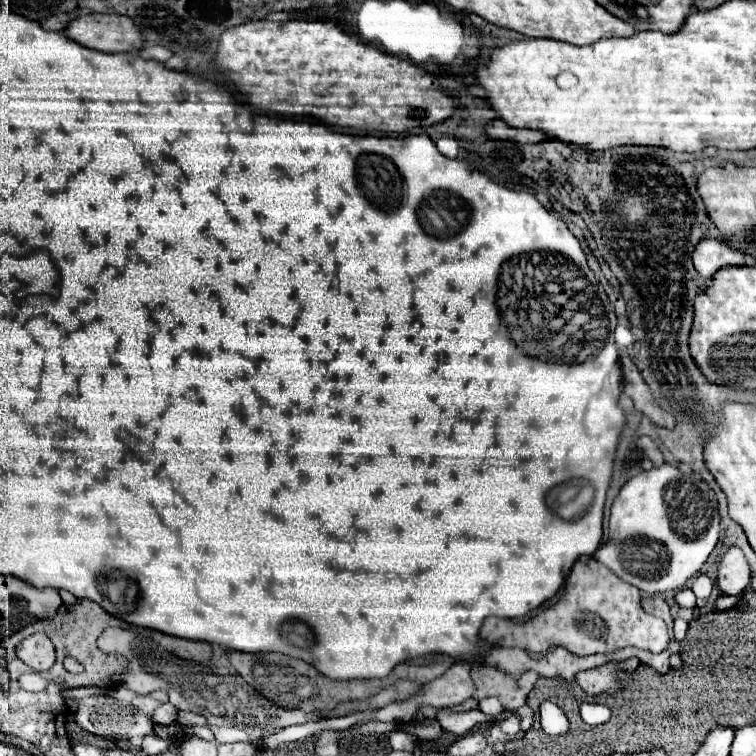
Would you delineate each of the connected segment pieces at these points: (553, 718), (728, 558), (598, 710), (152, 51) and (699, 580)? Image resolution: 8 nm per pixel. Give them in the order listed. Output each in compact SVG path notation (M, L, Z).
M543 702L541 704L541 728L549 736L559 736L569 732L569 722L565 712L553 704L553 702Z
M729 548L721 562L719 562L719 572L717 572L717 586L723 594L737 596L741 594L751 582L751 570L749 564L739 548Z
M583 701L580 704L580 714L585 723L596 726L607 722L611 717L609 707L601 704L592 704Z
M151 44L151 46L145 46L145 48L141 50L141 56L143 56L143 58L153 58L153 60L159 60L159 62L167 62L167 60L173 56L173 52L171 52L169 48Z
M699 574L699 576L693 580L693 584L691 584L693 594L695 594L697 598L701 598L701 600L705 600L705 598L711 594L711 588L713 588L713 582L711 582L705 574Z

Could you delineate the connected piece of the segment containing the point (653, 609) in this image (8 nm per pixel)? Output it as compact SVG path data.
M649 596L649 598L647 598L647 612L651 612L651 614L663 618L669 633L673 634L674 619L671 616L669 604L667 604L661 596Z

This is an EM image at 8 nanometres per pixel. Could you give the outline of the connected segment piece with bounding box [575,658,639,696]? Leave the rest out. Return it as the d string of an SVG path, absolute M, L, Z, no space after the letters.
M629 658L629 660L621 660L621 662L611 662L595 670L581 670L575 678L579 682L579 686L589 694L614 694L620 690L621 678L619 672L631 672L635 670L635 666L639 666L637 658Z

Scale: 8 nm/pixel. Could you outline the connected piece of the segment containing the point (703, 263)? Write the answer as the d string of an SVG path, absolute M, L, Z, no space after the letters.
M705 236L699 240L699 246L695 246L693 264L695 270L709 280L723 266L743 266L745 258L739 250L727 246L723 240Z

